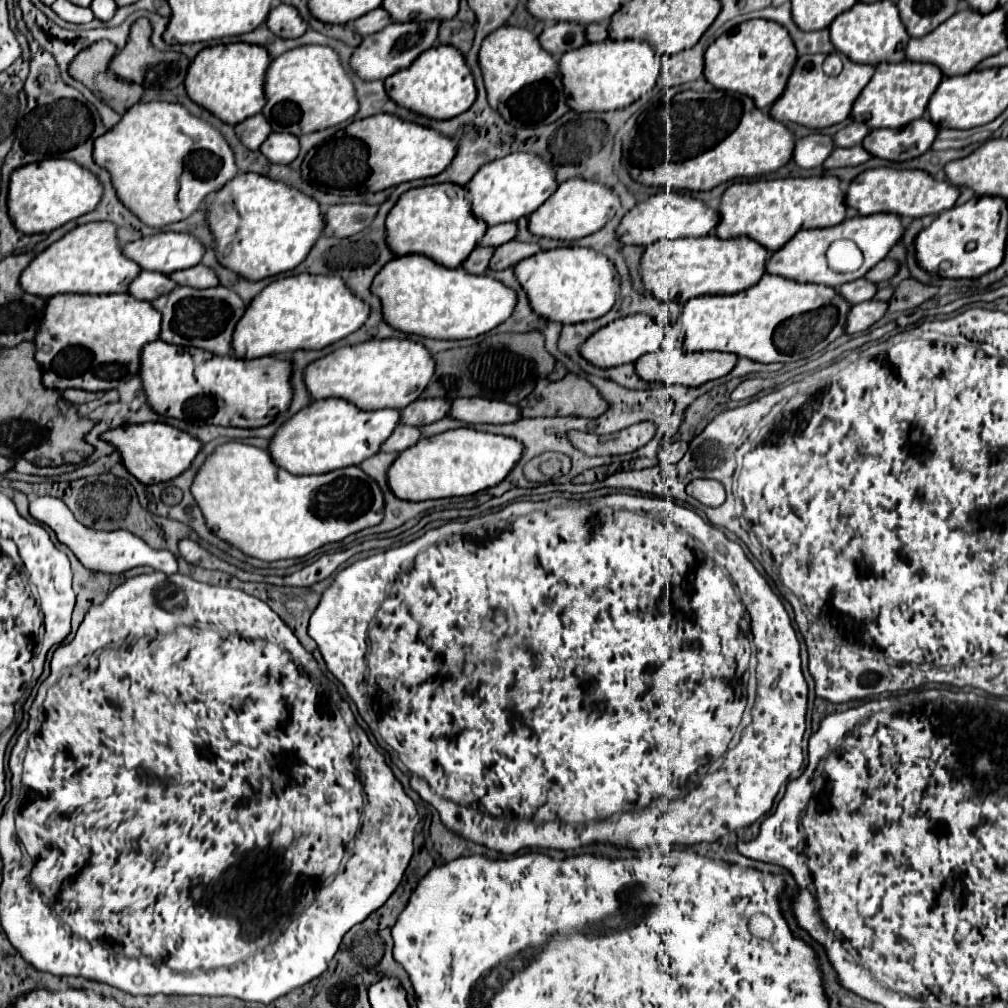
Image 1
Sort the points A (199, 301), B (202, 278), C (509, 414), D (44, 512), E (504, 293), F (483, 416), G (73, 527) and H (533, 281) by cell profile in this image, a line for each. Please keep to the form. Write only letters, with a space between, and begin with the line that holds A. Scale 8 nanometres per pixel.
A
B
C F
D G
E
H

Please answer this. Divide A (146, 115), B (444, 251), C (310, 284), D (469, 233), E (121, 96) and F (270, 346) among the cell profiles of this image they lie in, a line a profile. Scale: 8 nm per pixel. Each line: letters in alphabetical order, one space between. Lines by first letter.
A
B D
C F
E

